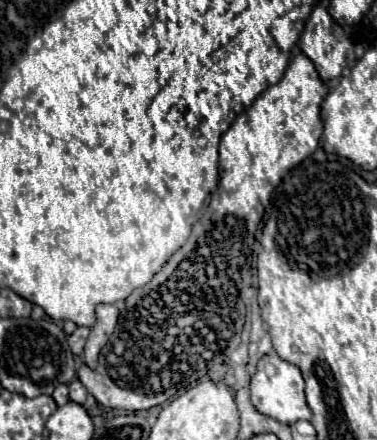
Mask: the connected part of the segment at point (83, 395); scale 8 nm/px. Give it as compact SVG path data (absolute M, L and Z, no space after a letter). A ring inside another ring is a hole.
M77 378L69 384L69 400L75 404L85 404L85 400L87 400L87 390Z

